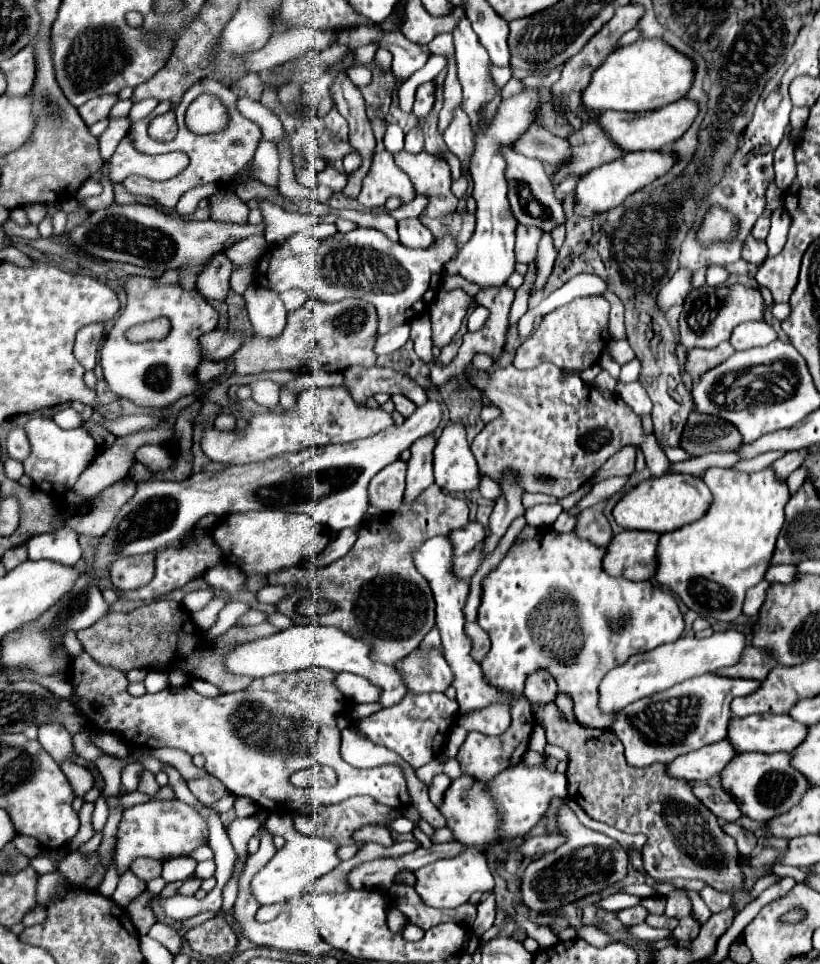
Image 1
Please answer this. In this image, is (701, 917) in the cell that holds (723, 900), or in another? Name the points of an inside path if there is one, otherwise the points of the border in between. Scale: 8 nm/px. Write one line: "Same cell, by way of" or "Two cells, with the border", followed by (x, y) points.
Two cells, with the border (700, 892), (701, 900), (704, 900), (706, 902), (706, 905), (708, 905), (713, 914)

